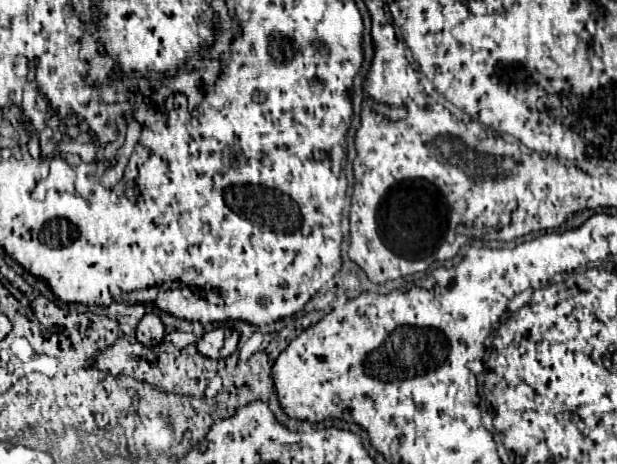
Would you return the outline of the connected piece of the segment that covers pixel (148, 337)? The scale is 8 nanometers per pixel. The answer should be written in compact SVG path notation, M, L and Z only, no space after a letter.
M154 312L144 314L144 318L136 326L136 338L144 346L160 344L164 340L164 324L162 324L162 320Z

